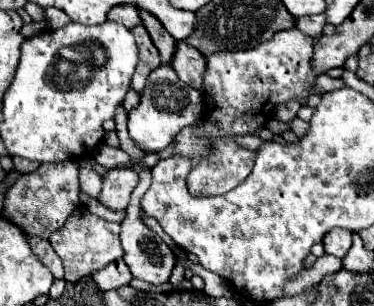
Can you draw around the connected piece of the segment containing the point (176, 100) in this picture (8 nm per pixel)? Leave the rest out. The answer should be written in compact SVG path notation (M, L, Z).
M160 65L154 69L148 77L148 83L144 85L144 91L140 93L140 103L128 113L128 131L132 141L144 145L148 151L158 153L166 149L174 135L184 129L186 125L196 123L202 117L204 111L204 95L202 91L196 91L188 87L186 83L180 83L176 71L170 65Z

